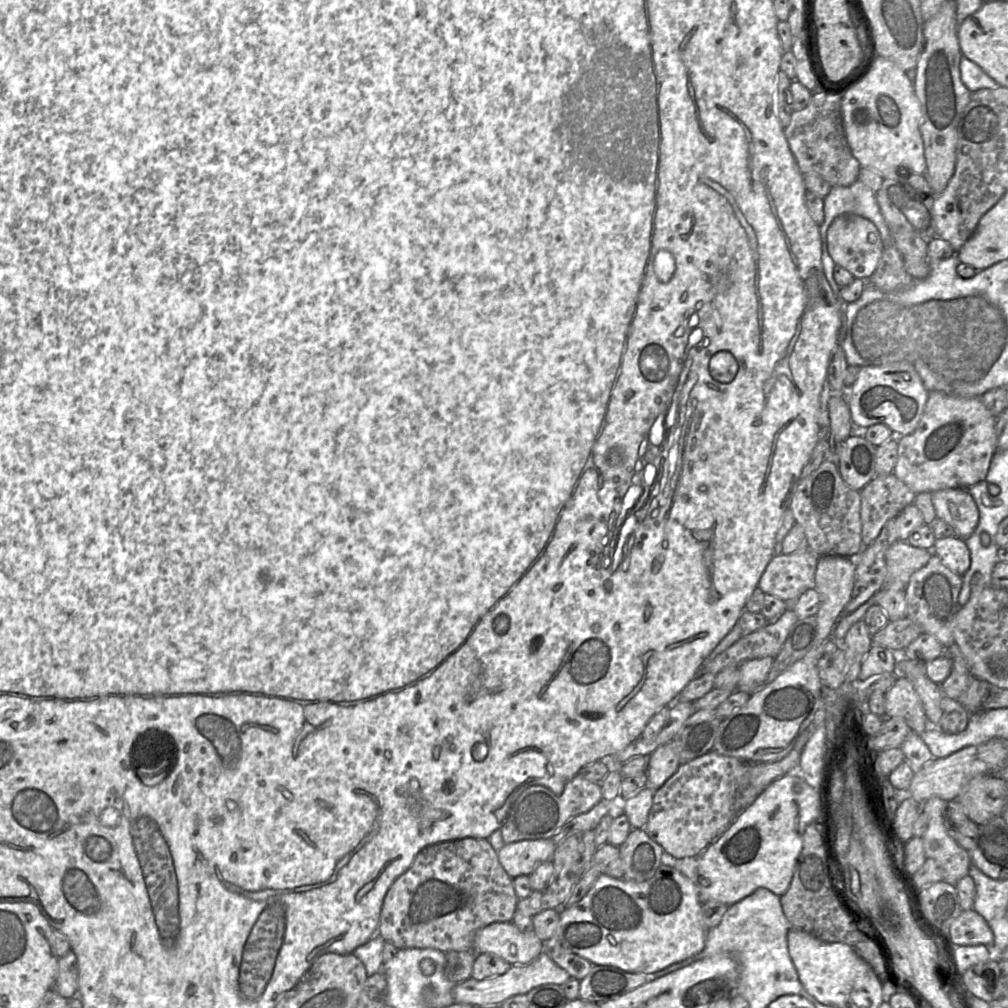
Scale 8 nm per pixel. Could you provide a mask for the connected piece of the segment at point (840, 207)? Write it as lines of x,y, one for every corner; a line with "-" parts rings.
859,179
856,180
850,186
833,186
831,188
830,192
828,193
828,195
824,197
823,201
824,201
824,221
819,226
821,242
822,242
822,246
821,246
821,248
822,248
822,264
823,264
823,268
824,268
826,278
828,279
829,284
830,284
834,294
840,300
841,305
843,305
843,301
840,298
840,288
841,287
836,283
835,278
834,278
835,262
833,261
832,257
830,256
830,254
828,252
828,247
827,247
827,231
828,231
828,228
830,227
830,225
832,224
833,220
837,216
842,215
842,214
855,214
855,215
860,215
860,216
863,216
863,217
867,218
868,220
872,221
875,224
875,226
877,227
877,229
879,230
882,241
884,243
884,248
886,247
887,244
892,243
891,232
890,232
890,230
888,228
888,225
885,222
885,219
884,219
884,217
881,213
879,204
878,204
877,199
876,199
875,192
872,191
868,186
866,186

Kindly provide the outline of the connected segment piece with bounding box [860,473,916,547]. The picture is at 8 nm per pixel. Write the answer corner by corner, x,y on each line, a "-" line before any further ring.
893,473
875,476
860,491
862,542
870,545
880,534
884,525
910,504
916,493

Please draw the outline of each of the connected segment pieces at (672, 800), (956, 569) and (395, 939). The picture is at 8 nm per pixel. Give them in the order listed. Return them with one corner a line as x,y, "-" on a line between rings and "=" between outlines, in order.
711,750
708,753
704,754
702,756
699,756
691,761
681,763
680,766
678,767
677,771
661,787
659,787
658,789
656,789
654,791
653,805
650,809
649,815
648,815
648,821
647,821
645,827
643,827
643,828
646,830
648,835
664,849
664,851
666,851
673,857
685,858
685,857
691,857
691,856
699,856
709,845
711,845
716,839
718,839
722,833
724,833
724,831
734,822
734,820
738,816
738,815
736,815
736,811
734,809
734,799
735,799
738,789
741,788
741,781
742,781
743,777
749,772
749,764
754,764
754,763
747,763
747,762
744,762
744,761
734,758
734,757
721,755
721,754
715,752
714,750
=
960,537
936,539
933,553
954,573
963,576
970,567
970,551
965,541
=
487,839
443,842
422,850
408,870
393,882
383,901
378,935
398,949
433,948
445,953
473,951
476,932
494,922
512,922
518,901
513,878
506,873

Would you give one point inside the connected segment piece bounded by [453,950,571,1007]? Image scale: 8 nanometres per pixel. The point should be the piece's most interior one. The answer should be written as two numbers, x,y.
521,978

